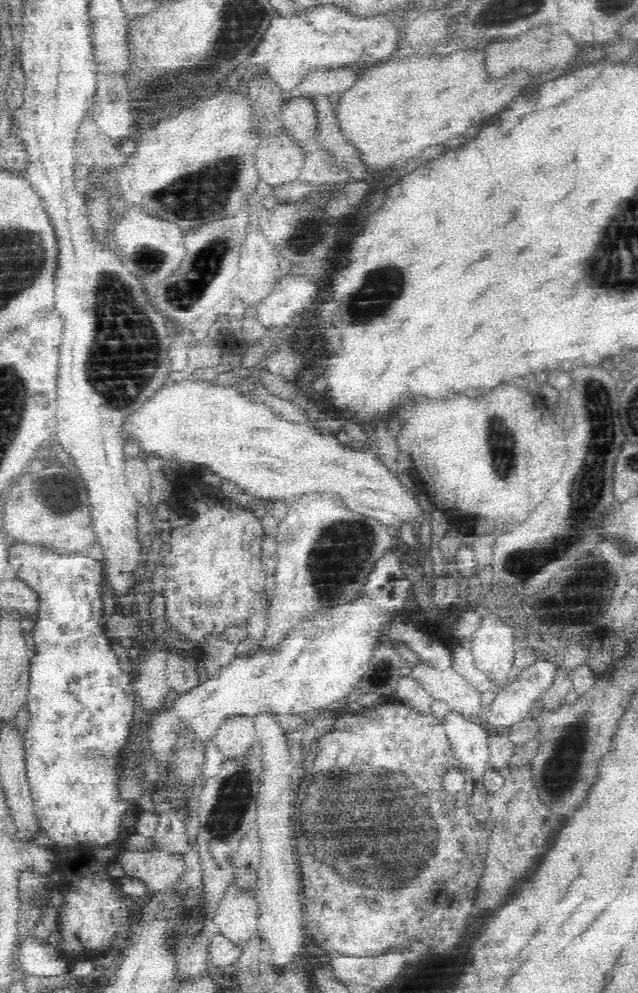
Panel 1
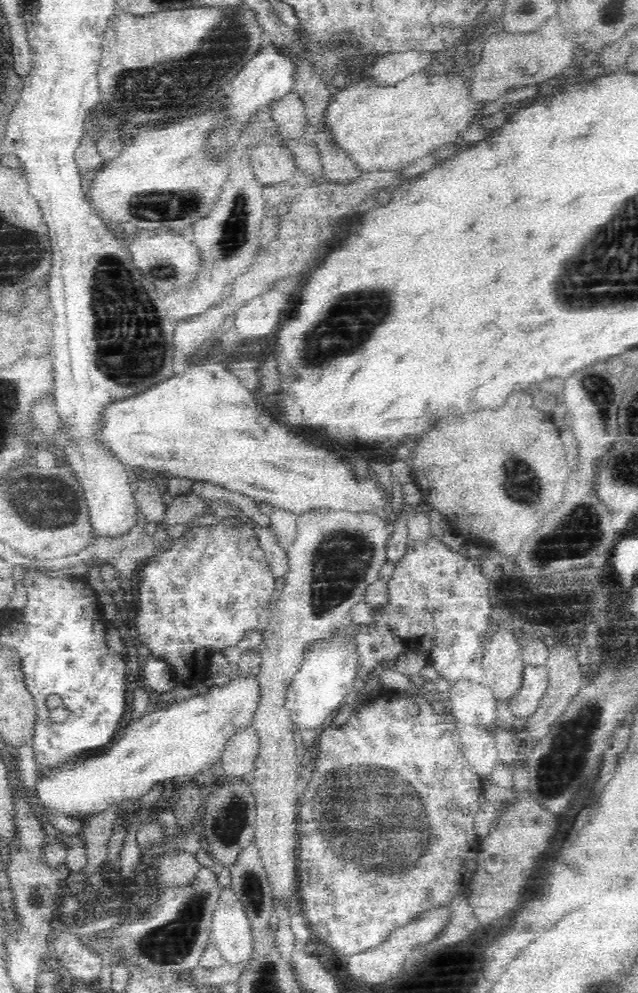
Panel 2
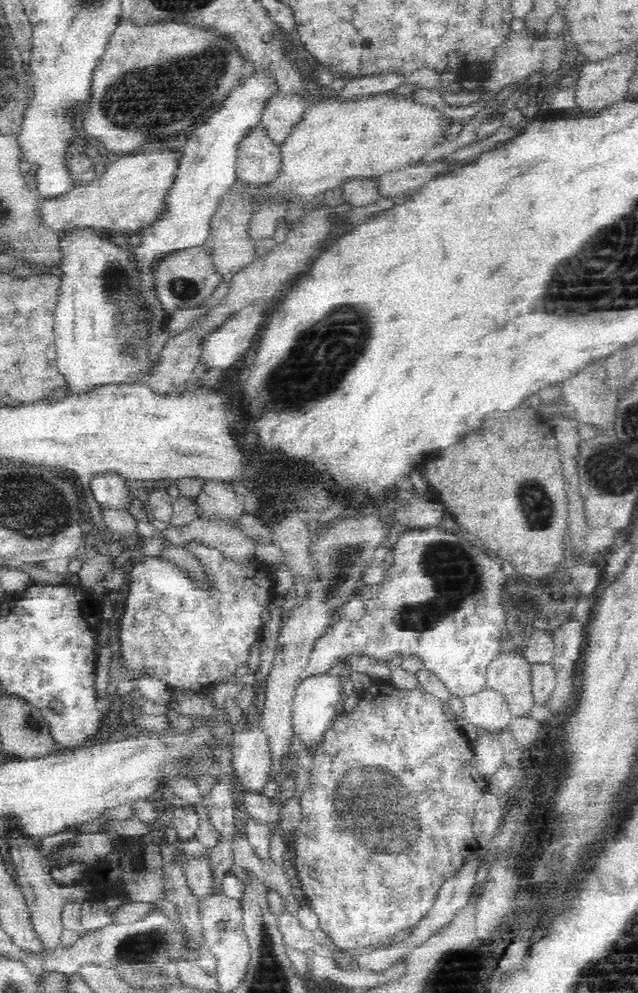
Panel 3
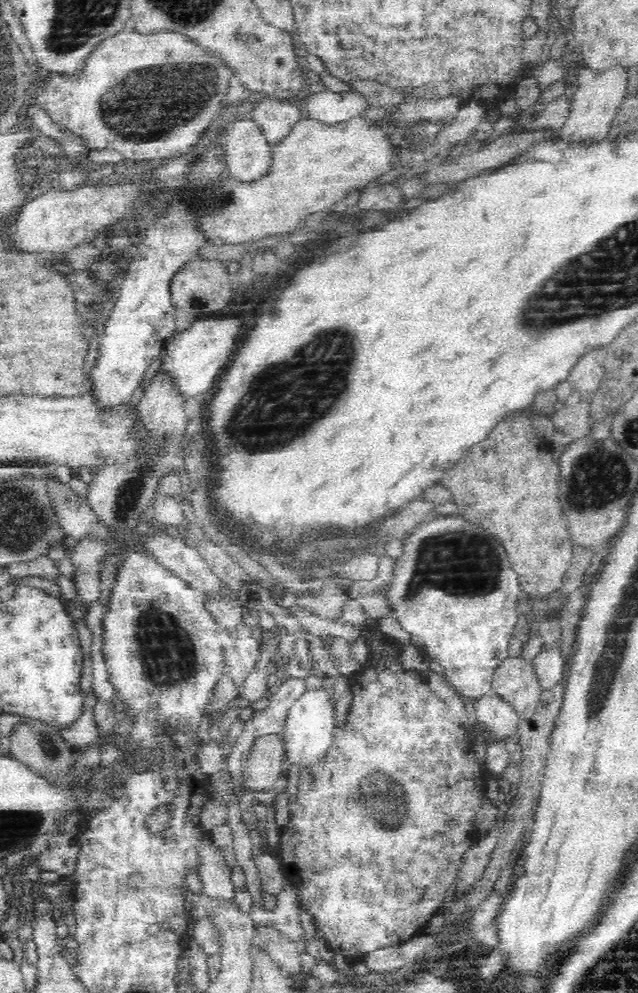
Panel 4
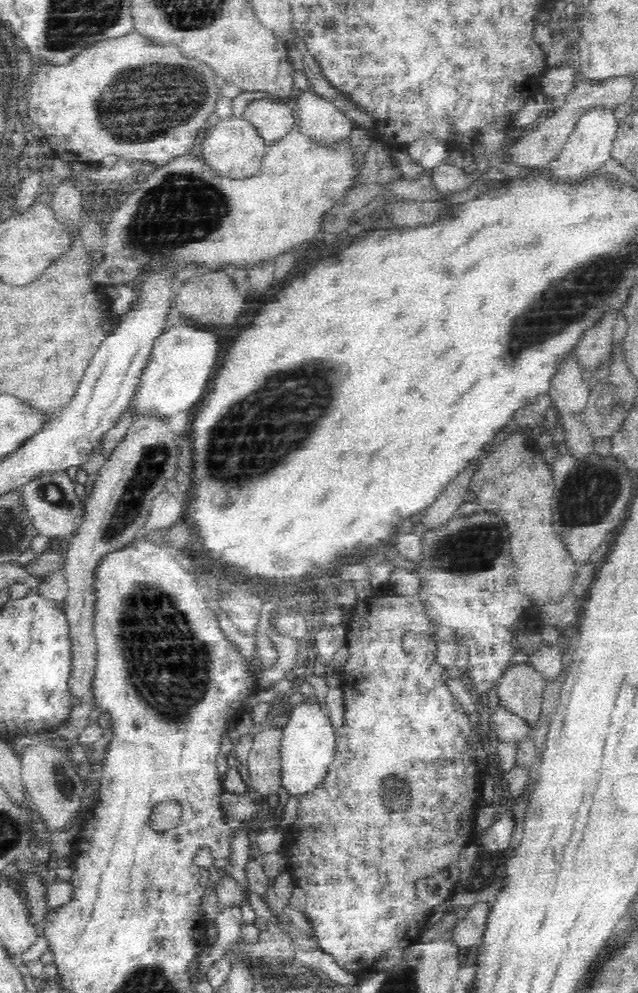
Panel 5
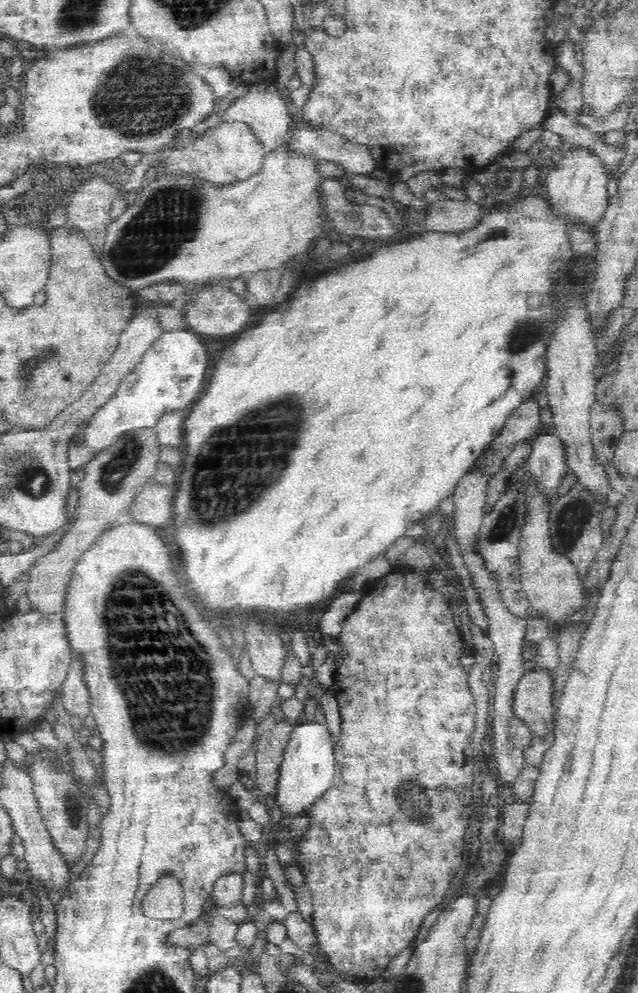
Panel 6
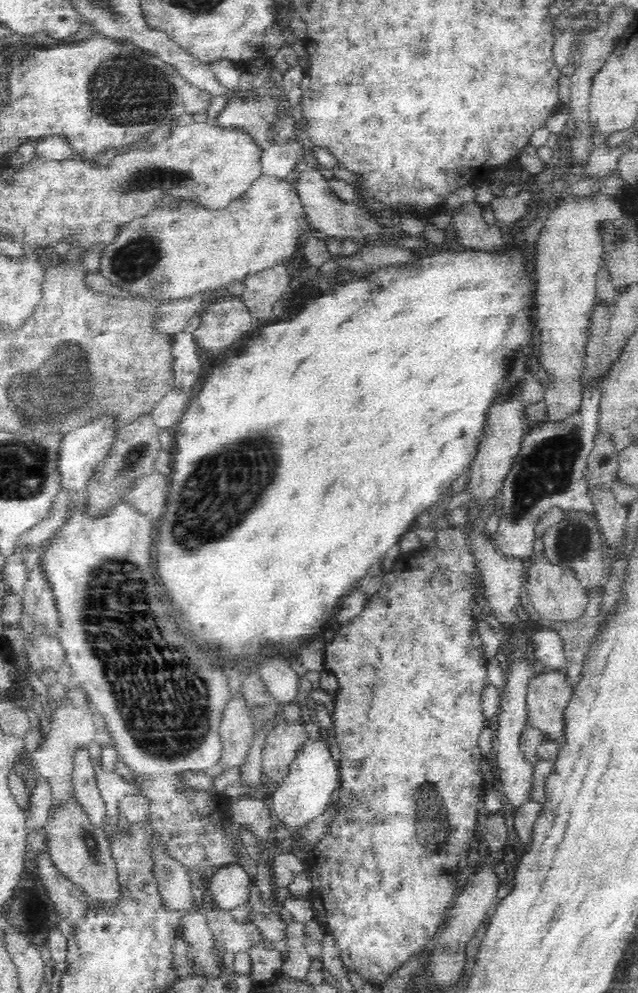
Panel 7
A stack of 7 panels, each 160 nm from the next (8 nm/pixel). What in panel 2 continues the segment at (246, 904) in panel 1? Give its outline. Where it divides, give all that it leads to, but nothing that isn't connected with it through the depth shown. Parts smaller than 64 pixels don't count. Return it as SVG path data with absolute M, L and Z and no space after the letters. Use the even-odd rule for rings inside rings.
M231 886L221 888L210 934L228 964L246 964L251 959L252 925L244 903Z

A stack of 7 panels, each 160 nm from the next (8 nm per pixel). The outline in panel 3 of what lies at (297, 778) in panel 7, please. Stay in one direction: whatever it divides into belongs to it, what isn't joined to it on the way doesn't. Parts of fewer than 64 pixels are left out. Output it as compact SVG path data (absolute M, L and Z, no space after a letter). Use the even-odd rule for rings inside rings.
M328 671L316 673L314 676L304 678L295 691L292 716L294 734L298 736L302 744L312 750L323 741L325 732L332 726L341 712L340 704L345 696L340 677L336 674L330 674Z

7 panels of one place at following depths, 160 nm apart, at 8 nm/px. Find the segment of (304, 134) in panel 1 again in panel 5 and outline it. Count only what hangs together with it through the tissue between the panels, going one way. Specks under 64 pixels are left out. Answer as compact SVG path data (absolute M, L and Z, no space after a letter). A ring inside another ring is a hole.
M270 96L250 101L242 112L242 118L252 123L266 141L274 144L284 138L294 126L293 104Z

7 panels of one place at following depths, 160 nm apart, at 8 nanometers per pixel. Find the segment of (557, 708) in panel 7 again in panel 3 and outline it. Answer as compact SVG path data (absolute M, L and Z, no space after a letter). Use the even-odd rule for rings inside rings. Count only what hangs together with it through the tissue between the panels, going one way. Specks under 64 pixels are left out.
M518 647L506 652L500 651L488 663L487 680L485 688L496 690L505 697L508 709L513 717L530 717L531 709L534 707L532 701L531 663L526 660L523 651Z

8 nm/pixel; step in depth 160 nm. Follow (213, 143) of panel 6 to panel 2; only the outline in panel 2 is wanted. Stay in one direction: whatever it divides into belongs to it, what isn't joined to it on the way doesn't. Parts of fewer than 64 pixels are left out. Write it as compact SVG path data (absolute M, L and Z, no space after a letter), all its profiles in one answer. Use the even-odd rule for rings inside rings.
M276 137L264 138L256 144L250 154L250 164L264 185L280 184L299 172L295 155Z

